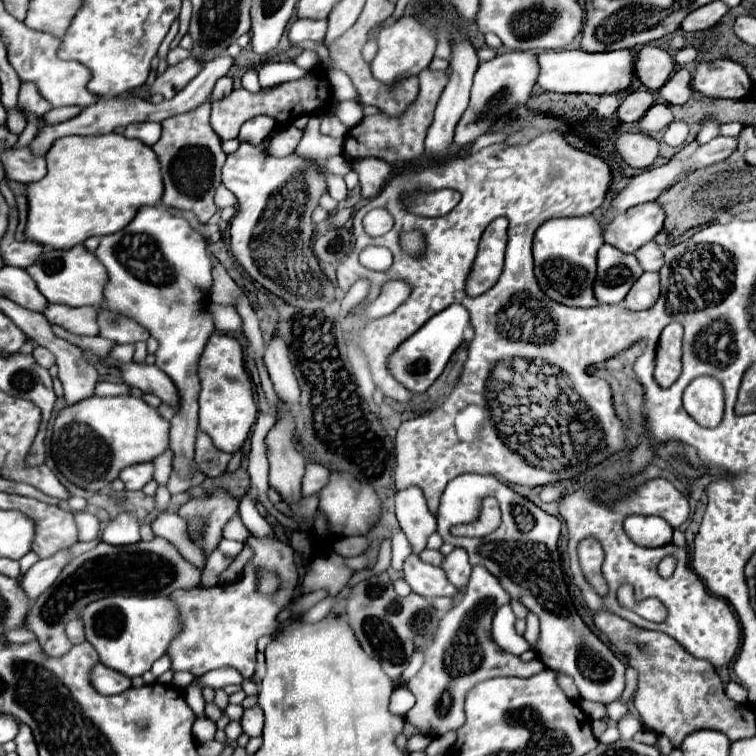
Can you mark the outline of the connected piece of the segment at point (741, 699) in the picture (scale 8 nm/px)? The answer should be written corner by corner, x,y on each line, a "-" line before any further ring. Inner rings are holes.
729,682
727,688
725,688
725,694
727,694
733,702
737,702
737,704
745,704
745,702
747,702
747,690
745,690
743,686
739,686
737,682

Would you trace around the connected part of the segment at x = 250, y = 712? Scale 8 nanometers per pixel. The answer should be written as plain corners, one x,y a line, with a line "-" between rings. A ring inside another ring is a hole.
259,706
247,708
243,712
241,726
243,726
243,732
247,736
261,736
261,730
263,730
263,710

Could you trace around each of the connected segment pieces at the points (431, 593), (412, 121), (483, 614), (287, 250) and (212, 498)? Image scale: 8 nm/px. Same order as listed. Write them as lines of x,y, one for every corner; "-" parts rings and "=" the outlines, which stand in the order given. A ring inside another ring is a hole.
409,556
403,566
405,580
411,586
411,590
425,598
437,598
437,596
453,596
457,588
447,580
445,572
437,566
425,564
419,560
419,556
=
423,70
419,74
421,80
421,90
419,96
413,104
407,106
407,110
399,116
389,116
383,114
381,110
373,116
365,116
357,126
353,126
347,136
345,136
345,144
343,144
343,154
345,158
351,162
353,160
361,160
361,158
379,158
385,160
391,166
397,164
409,164
415,162
423,156
423,138
427,134
427,128
433,120
433,110
437,105
437,100
441,96
447,84
447,72
445,70
=
475,566
467,584
463,600
451,608
439,622
435,640
425,650
423,668
407,682
407,688
415,694
415,706
405,714
407,722
421,728
425,736
435,738
449,730
457,730
465,722
465,694
479,682
497,676
519,676
529,678
541,672
545,666
535,658
521,662
517,656
503,652
489,634
489,624
499,606
507,604
511,596
503,592
503,586
483,566
=
269,138
261,146
241,144
227,156
223,166
223,186
239,200
239,212
231,220
231,252
249,276
269,292
281,296
299,310
319,310
335,298
335,286
323,274
315,254
311,252
313,222
311,212
327,190
325,176
345,176
351,164
343,156
331,156
323,172
297,154
273,158
265,154
=
217,488
209,496
191,498
187,504
179,508
179,516
191,524
197,520
197,516
205,520
205,532
199,544
207,548
207,552
213,552
221,540
223,526
237,514
237,506
239,506
237,498
233,498
223,488

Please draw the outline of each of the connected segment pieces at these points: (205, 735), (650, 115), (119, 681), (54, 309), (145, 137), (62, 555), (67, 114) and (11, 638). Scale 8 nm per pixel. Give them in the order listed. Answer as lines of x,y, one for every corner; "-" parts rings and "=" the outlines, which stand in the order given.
197,718
197,720
193,722
193,736
195,736
197,740
203,740
203,742
213,740
215,730
217,730
217,726
215,726
209,718
=
655,104
651,106
645,116
639,120
639,130
643,134
649,134
649,136
655,136
659,130
663,130
667,124
671,124
673,120
673,114
671,114
671,108
667,104
=
101,662
95,664
95,668
91,668
89,680
99,694
119,694
131,686
131,680
127,676
103,666
=
49,304
43,310
43,316
47,316
49,324
57,324
73,334
95,336
99,332
99,326
95,322
97,312
93,306
71,308
71,306
61,306
61,304
=
137,122
137,124
129,124
129,128
125,130
127,138
137,138
143,140
147,146
153,144
153,140
159,140
161,136
161,124
157,122
=
61,548
55,556
33,564
27,570
27,574
23,576
21,588
25,590
25,594
31,600
35,600
39,594
43,594
57,580
57,576
63,572
63,568
69,562
71,562
71,548
=
65,106
65,108
51,108
45,116
43,116
43,120
47,122
47,124
59,124
59,122
65,122
65,120
69,120
69,118
73,118
75,114
79,114
81,112
81,108
79,106
=
27,628
6,632
5,637
8,642
15,642
15,644
27,644
27,642
37,640
37,636
35,636
31,630
27,630

